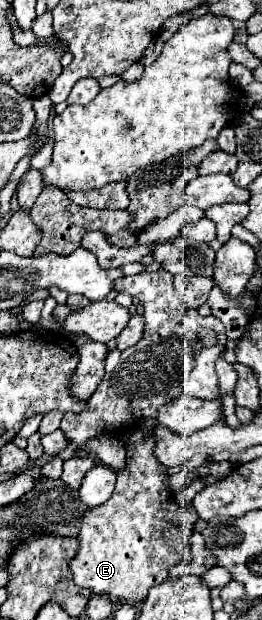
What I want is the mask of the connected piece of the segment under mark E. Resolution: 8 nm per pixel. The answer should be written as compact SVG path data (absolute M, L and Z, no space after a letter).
M139 428L127 440L129 448L133 448L133 460L125 464L125 470L117 472L117 484L111 498L97 508L89 508L83 516L79 532L79 552L69 564L77 586L89 588L93 594L105 594L111 598L115 596L127 602L145 600L149 588L161 584L167 578L169 568L189 554L189 536L193 532L193 524L199 518L193 508L179 508L175 494L167 488L167 468L153 456L153 438L147 438L149 432L151 428Z

